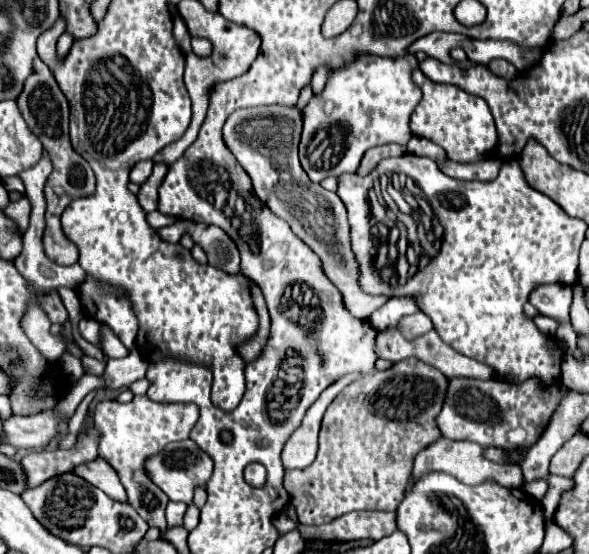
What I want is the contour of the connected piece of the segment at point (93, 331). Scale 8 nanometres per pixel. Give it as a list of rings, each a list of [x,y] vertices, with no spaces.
[[[82,318],[80,320],[80,334],[82,334],[82,338],[86,338],[94,346],[98,346],[98,340],[100,340],[100,324],[96,320],[92,320],[92,318]]]

